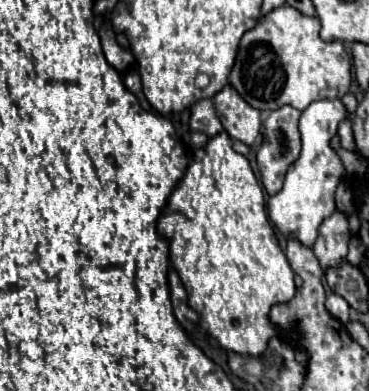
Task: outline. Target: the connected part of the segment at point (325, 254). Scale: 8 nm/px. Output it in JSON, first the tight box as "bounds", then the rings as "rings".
{"bounds":[313,211,349,271],"rings":[[[335,211],[329,219],[321,223],[319,237],[313,247],[315,257],[319,259],[325,271],[343,265],[343,261],[347,259],[347,243],[349,243],[347,217],[341,211]]]}

